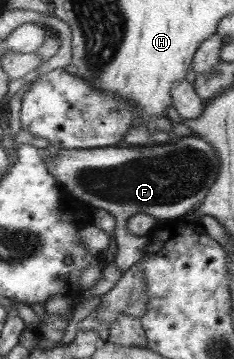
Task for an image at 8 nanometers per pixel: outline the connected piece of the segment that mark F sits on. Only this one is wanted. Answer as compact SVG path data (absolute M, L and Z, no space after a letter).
M190 135L187 137L181 138L174 138L171 141L167 142L167 144L161 144L158 146L157 144L151 144L148 147L139 147L137 148L129 148L129 147L121 147L117 148L83 148L81 150L49 150L49 153L53 156L53 162L48 164L43 159L46 166L47 172L66 190L71 196L74 198L79 204L85 205L92 209L103 209L106 210L109 214L114 216L115 220L115 228L114 228L114 240L116 242L116 255L114 256L115 266L121 270L121 275L125 272L131 265L135 265L136 262L141 258L144 246L146 245L146 238L145 237L135 237L132 236L127 232L125 228L125 221L130 216L134 214L148 214L152 216L155 220L167 220L167 219L175 219L180 218L188 213L190 213L192 207L195 207L198 203L200 204L203 199L205 199L205 194L208 192L211 185L214 183L214 180L217 178L218 175L218 156L214 151L214 148L209 144L206 143L205 140L201 140L197 135Z

